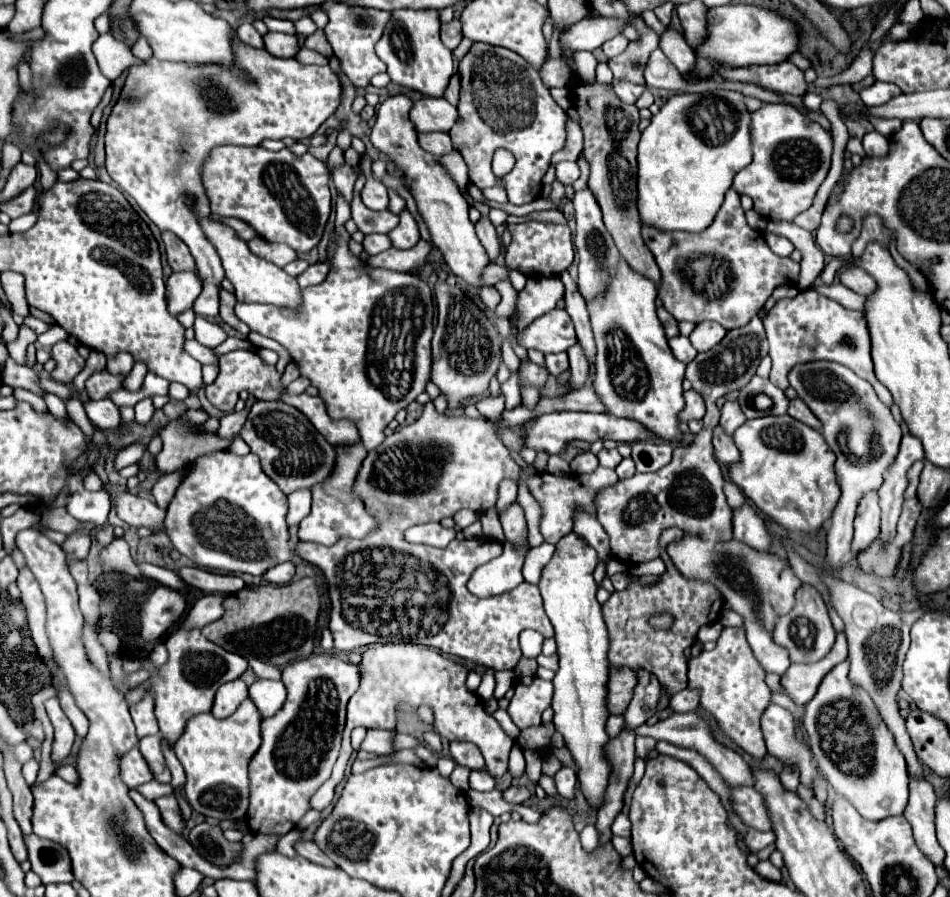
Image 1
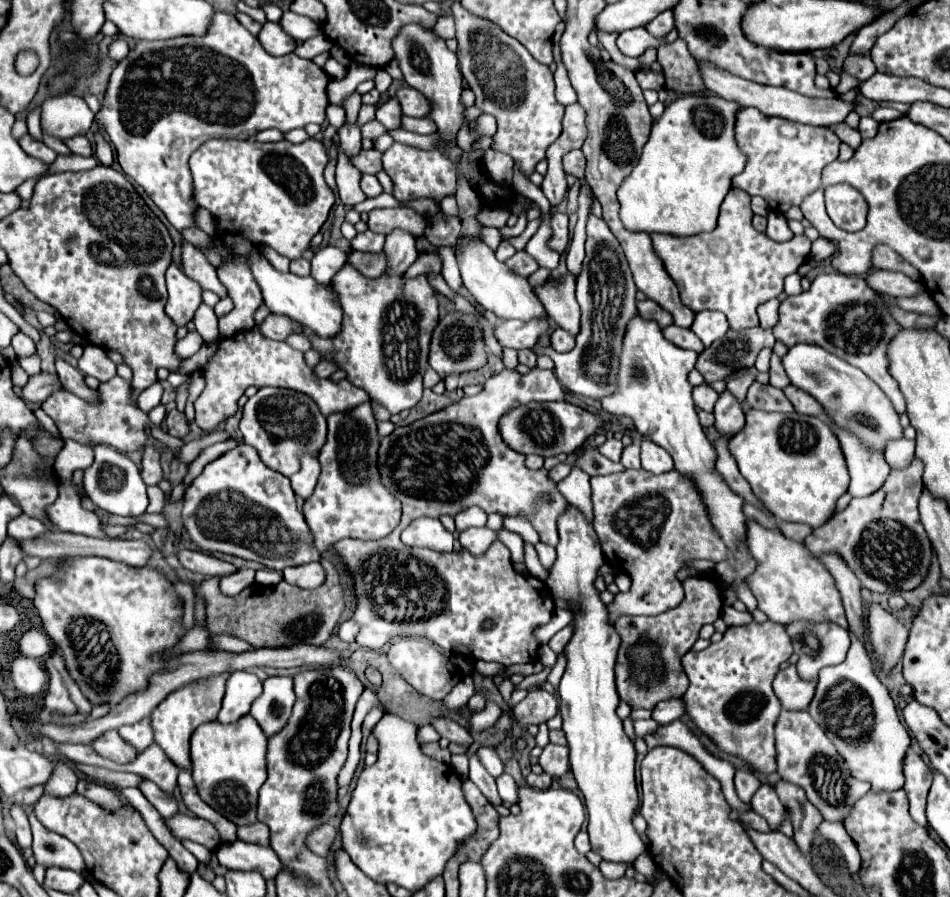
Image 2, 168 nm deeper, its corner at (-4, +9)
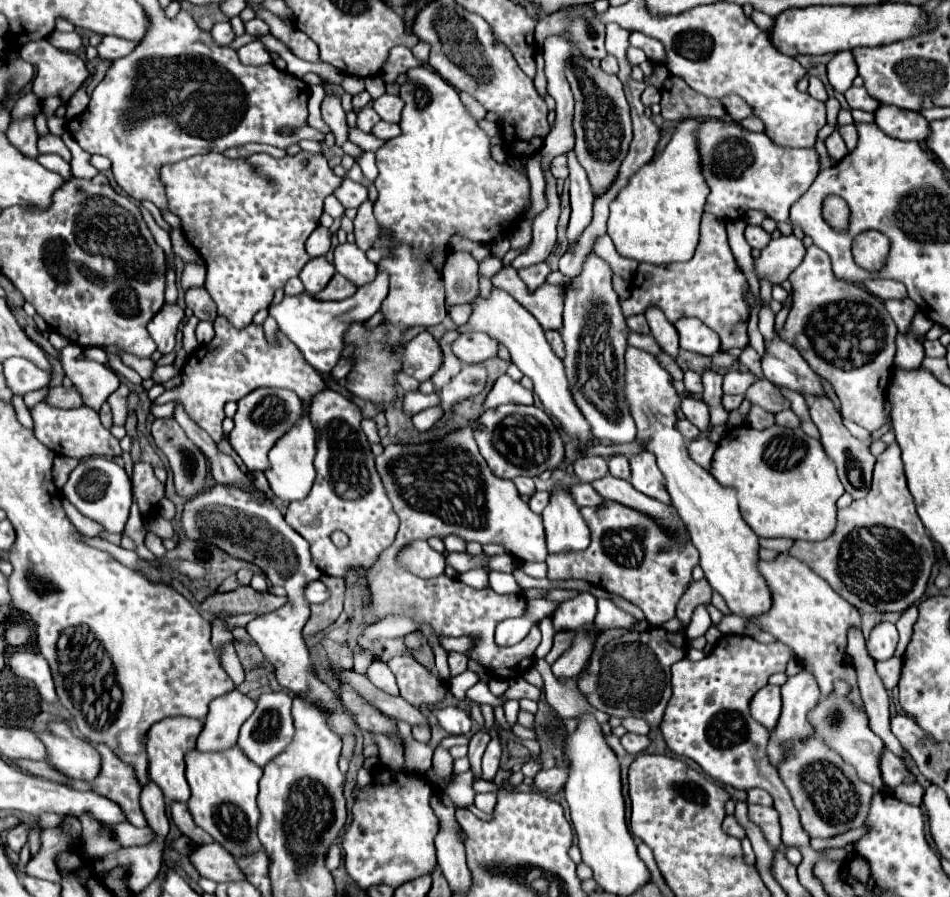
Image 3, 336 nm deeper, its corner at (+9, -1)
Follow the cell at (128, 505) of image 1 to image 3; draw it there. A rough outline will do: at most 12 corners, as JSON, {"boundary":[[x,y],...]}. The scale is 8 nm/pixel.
{"boundary":[[103,458],[81,462],[63,494],[107,532],[123,532],[131,480]]}

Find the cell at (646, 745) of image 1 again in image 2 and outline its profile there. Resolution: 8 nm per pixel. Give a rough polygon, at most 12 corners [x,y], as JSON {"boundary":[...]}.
{"boundary":[[636,720],[634,730],[640,738],[654,734],[658,724],[650,720]]}

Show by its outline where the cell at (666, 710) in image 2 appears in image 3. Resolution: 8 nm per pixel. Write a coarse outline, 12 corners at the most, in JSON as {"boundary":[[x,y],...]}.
{"boundary":[[623,718],[627,732],[649,734],[649,724],[639,718]]}

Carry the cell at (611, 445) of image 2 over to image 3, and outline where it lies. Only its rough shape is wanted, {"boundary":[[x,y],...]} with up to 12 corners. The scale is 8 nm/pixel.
{"boundary":[[601,456],[577,458],[577,478],[587,484],[609,472]]}

